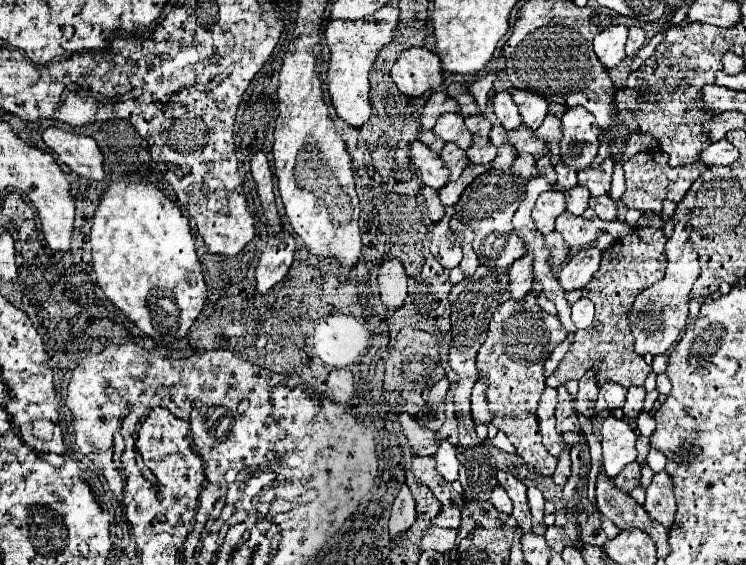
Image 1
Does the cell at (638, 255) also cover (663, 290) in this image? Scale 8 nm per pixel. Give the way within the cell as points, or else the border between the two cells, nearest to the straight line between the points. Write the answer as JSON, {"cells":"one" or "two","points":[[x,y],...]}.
{"cells":"two","points":[[633,336],[629,320],[633,309],[633,302],[642,291],[649,289],[664,278],[665,270],[667,269],[665,246],[669,237]]}

